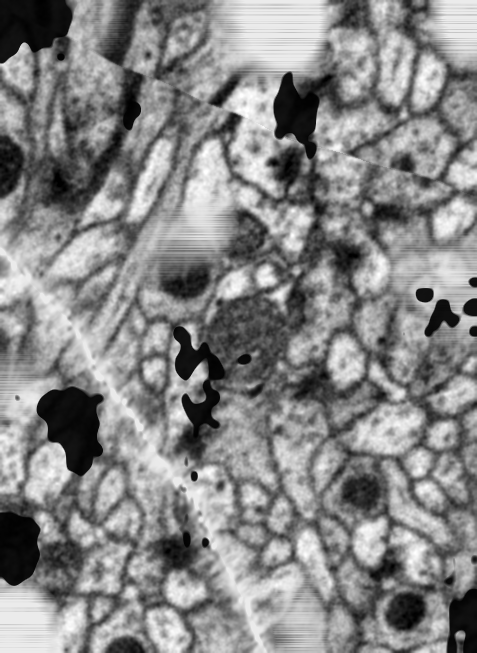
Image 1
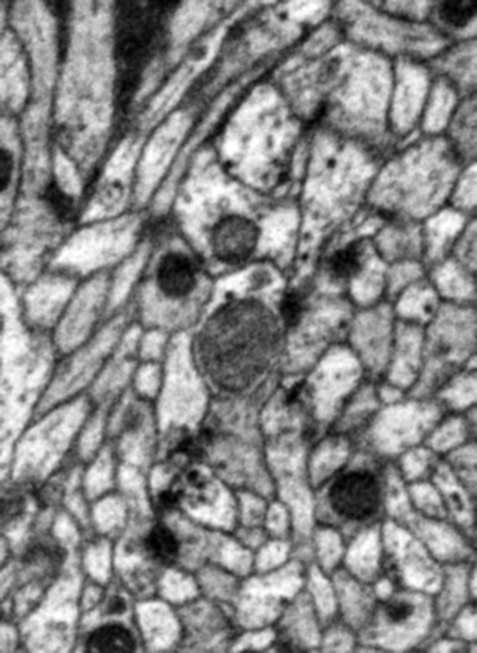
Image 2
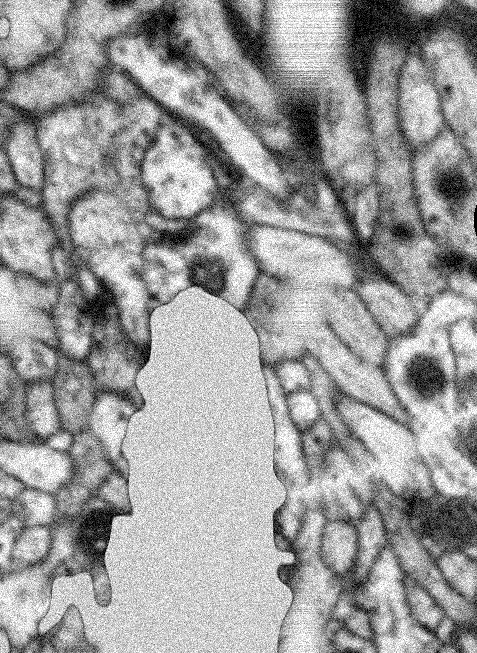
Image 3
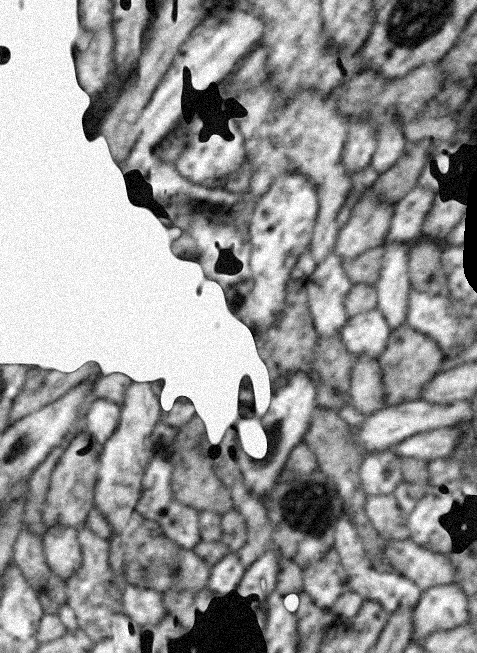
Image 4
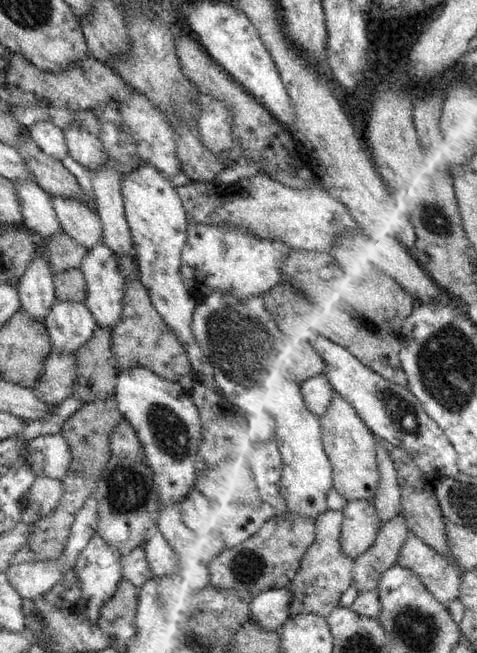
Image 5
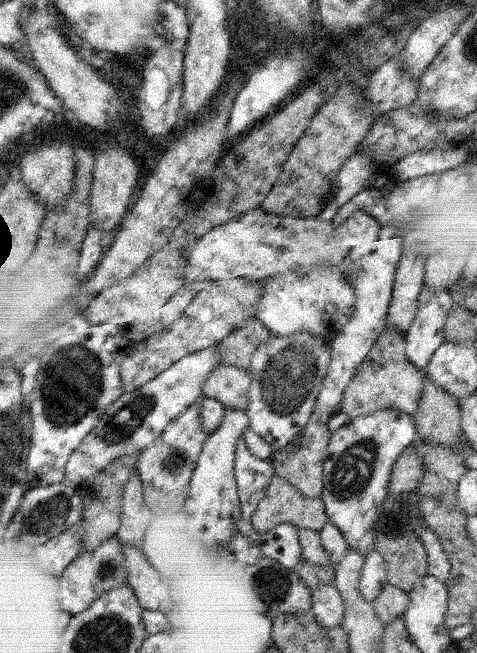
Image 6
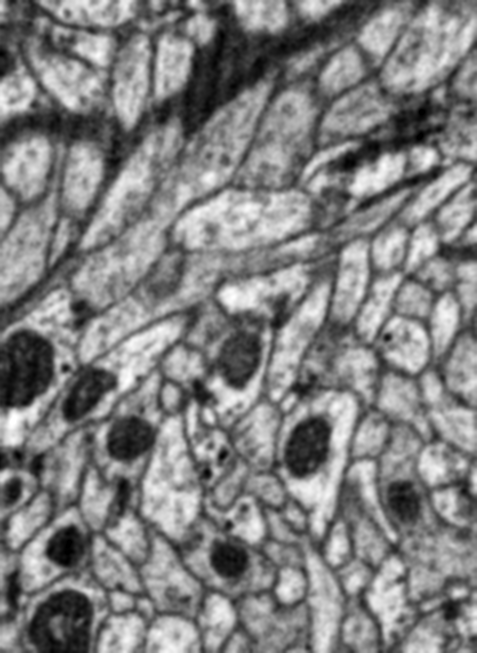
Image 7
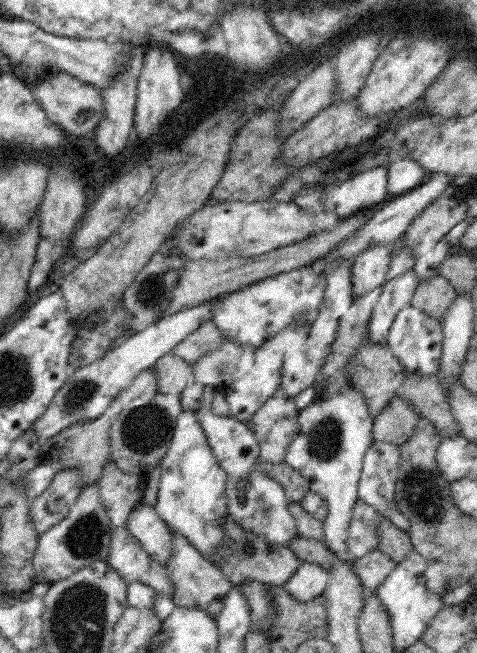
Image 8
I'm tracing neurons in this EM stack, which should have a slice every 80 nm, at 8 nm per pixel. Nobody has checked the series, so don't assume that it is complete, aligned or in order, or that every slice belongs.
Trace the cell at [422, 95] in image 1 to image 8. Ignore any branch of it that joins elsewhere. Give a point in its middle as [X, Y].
[407, 174]

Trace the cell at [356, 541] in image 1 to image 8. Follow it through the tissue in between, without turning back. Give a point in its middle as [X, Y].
[410, 606]

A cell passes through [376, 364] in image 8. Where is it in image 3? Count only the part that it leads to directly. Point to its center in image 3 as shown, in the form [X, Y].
[131, 371]

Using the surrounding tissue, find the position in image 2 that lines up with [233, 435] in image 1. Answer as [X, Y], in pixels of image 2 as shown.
[226, 437]

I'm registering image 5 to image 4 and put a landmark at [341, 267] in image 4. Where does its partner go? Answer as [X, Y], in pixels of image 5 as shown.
[93, 249]

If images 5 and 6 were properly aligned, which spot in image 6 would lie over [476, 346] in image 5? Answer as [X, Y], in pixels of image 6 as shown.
[45, 359]

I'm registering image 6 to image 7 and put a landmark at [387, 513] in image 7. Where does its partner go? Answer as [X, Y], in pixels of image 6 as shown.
[431, 542]

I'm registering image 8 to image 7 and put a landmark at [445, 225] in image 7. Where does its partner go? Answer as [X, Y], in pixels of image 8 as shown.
[430, 234]

